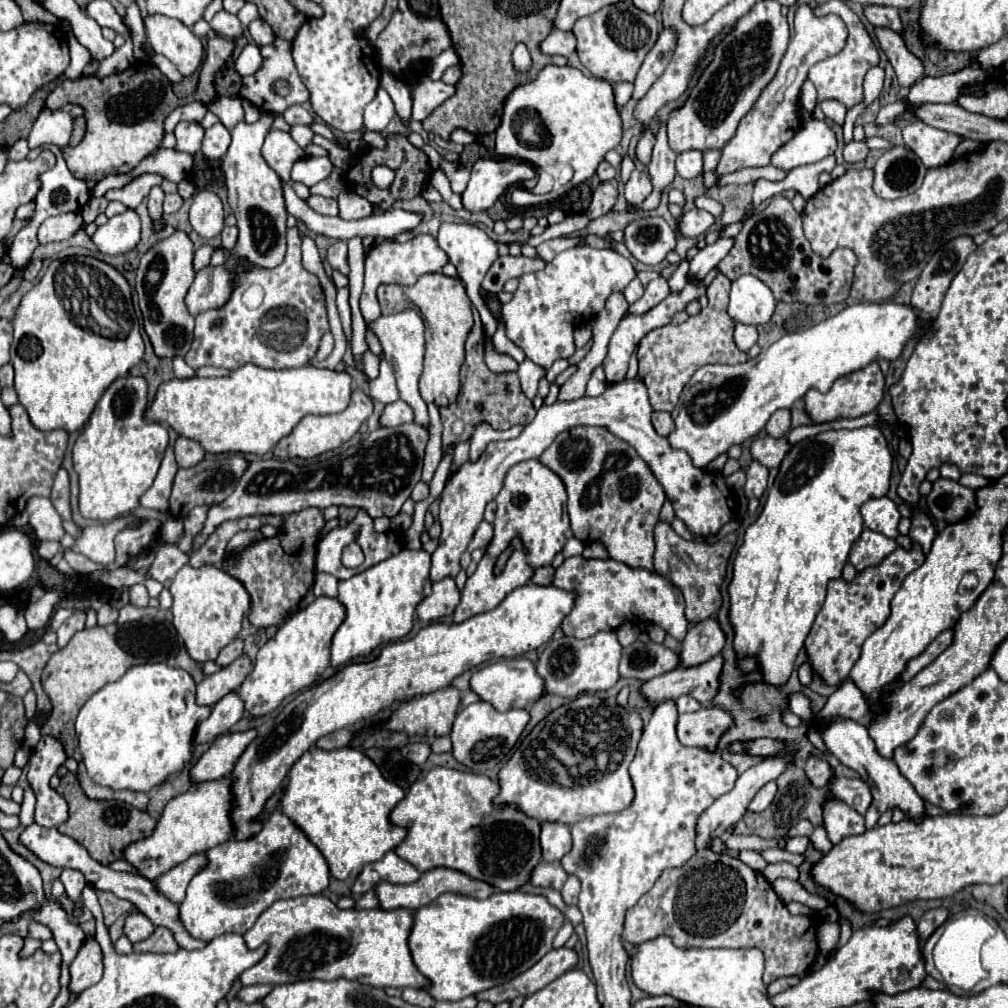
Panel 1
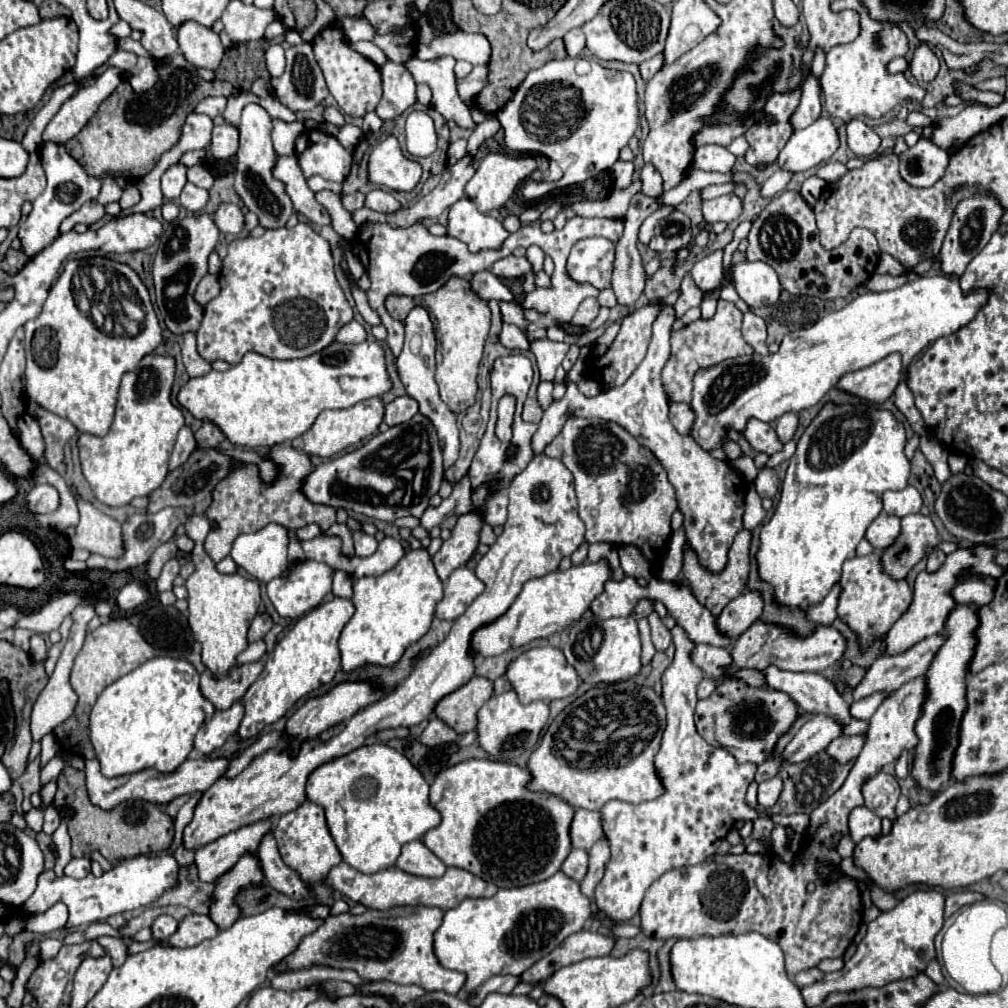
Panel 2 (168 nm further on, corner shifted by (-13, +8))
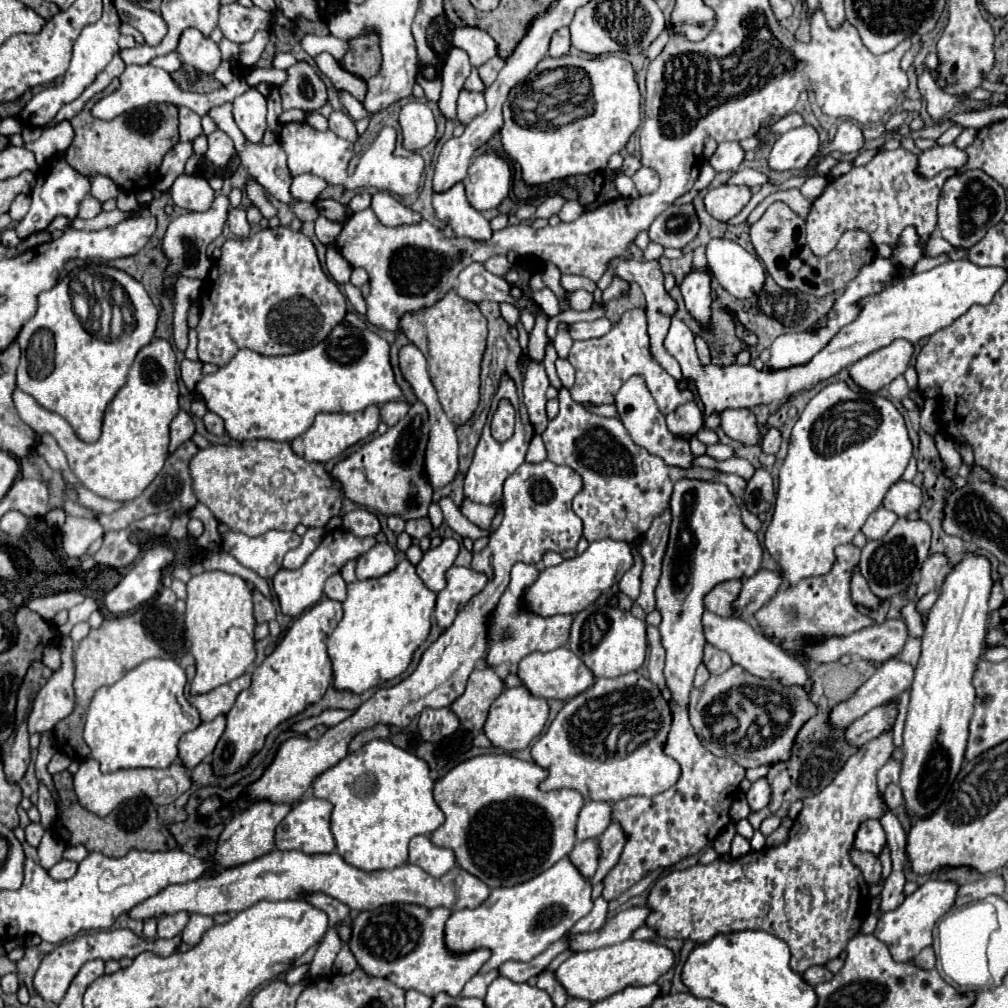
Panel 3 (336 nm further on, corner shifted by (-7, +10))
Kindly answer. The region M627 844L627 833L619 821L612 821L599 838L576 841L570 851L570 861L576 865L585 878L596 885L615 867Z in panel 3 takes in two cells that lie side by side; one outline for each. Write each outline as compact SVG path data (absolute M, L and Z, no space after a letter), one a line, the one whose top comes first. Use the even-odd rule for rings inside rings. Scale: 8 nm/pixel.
M612 821L599 837L599 842L602 854L600 855L599 867L594 877L591 878L593 885L604 881L608 872L617 864L624 846L627 844L627 833L624 832L623 825L619 824L619 821Z
M592 838L576 841L576 845L570 851L569 858L585 878L591 879L599 867L601 854L599 838Z

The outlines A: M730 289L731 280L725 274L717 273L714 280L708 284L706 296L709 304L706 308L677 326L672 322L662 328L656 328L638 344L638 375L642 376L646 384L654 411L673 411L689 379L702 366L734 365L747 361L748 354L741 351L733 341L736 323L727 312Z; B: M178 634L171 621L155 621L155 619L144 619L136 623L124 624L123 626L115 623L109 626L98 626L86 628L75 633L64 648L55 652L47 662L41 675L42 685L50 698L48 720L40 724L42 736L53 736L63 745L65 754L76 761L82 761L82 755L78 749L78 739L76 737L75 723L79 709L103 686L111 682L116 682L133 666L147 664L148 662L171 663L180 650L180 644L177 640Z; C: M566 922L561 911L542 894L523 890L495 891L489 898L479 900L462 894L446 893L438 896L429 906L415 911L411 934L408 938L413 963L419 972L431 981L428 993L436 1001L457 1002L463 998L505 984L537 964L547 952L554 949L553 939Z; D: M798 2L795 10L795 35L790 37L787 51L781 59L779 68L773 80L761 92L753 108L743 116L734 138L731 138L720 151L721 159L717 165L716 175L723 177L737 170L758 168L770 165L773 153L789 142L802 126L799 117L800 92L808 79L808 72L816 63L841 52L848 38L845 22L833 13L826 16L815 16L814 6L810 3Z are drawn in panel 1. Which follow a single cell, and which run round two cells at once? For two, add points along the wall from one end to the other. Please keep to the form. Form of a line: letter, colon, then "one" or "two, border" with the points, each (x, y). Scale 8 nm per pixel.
A: one
B: one
C: one
D: one

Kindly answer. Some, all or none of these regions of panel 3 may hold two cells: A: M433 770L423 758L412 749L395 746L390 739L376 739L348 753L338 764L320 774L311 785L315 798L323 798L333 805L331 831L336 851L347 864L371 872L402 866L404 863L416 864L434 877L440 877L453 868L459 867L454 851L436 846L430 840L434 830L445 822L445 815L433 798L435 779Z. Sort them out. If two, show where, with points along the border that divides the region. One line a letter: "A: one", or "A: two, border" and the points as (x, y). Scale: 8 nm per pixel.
A: two, border (428, 835), (416, 835), (408, 843), (407, 862)

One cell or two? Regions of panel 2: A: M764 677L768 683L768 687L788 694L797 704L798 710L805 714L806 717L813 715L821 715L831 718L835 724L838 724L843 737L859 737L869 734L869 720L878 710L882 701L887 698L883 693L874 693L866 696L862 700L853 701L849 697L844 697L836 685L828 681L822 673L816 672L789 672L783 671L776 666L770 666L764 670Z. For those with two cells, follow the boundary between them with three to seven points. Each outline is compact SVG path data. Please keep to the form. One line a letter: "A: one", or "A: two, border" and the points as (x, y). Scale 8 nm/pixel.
A: two, border (851, 700), (849, 711), (855, 717), (868, 721)

